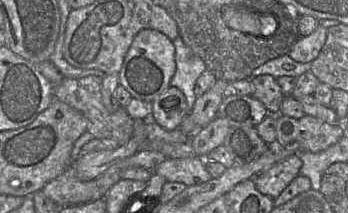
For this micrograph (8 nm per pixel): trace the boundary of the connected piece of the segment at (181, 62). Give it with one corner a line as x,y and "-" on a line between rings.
180,35
172,42
175,47
176,70
170,86
176,87
183,92
189,113
197,98
195,94
196,81
207,67
204,61
183,42

